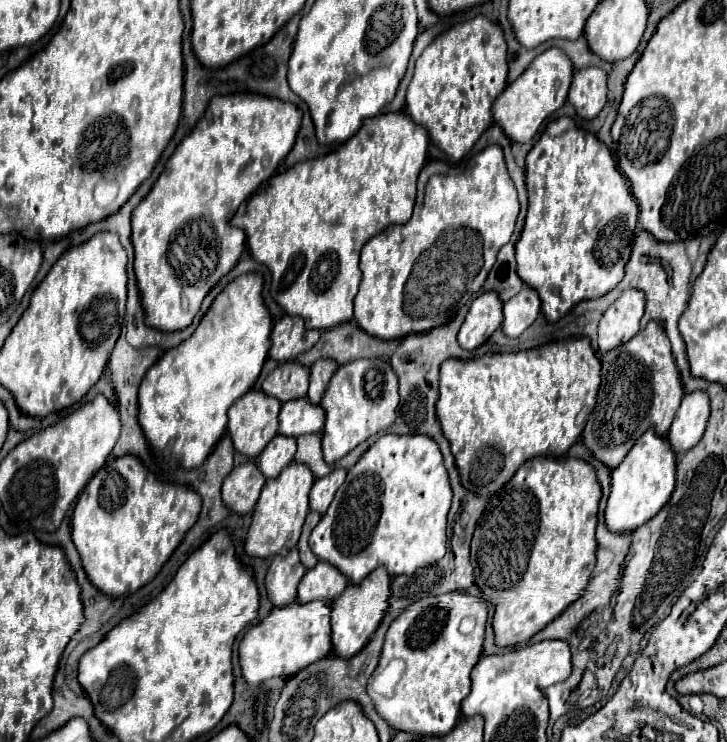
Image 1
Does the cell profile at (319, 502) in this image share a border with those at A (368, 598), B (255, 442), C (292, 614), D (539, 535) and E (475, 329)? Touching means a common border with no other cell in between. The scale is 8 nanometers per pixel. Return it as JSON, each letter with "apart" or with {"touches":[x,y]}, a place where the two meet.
{"A":"apart","B":"apart","C":"apart","D":"apart","E":"apart"}

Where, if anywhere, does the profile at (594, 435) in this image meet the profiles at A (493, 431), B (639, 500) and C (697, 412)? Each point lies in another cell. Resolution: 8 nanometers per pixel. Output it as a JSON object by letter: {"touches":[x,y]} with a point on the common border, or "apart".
{"A":{"touches":[599,385]},"B":{"touches":[637,440]},"C":{"touches":[674,415]}}

